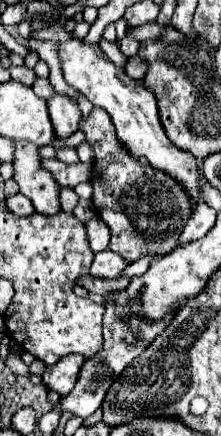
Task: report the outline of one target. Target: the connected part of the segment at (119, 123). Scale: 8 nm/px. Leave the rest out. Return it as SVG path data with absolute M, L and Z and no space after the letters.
M59 22L43 26L41 30L33 30L33 40L41 40L41 42L51 40L59 44L59 60L61 60L61 70L67 84L83 92L89 98L89 102L93 102L93 106L103 108L111 116L119 140L125 144L125 148L133 158L141 158L141 156L147 158L151 166L161 168L167 174L171 174L175 180L179 180L195 202L199 200L199 184L197 184L199 164L189 152L179 150L167 138L157 114L157 100L153 98L151 90L131 80L123 68L115 66L101 52L97 44L85 44L81 38L75 38L71 32L67 32L65 26Z

